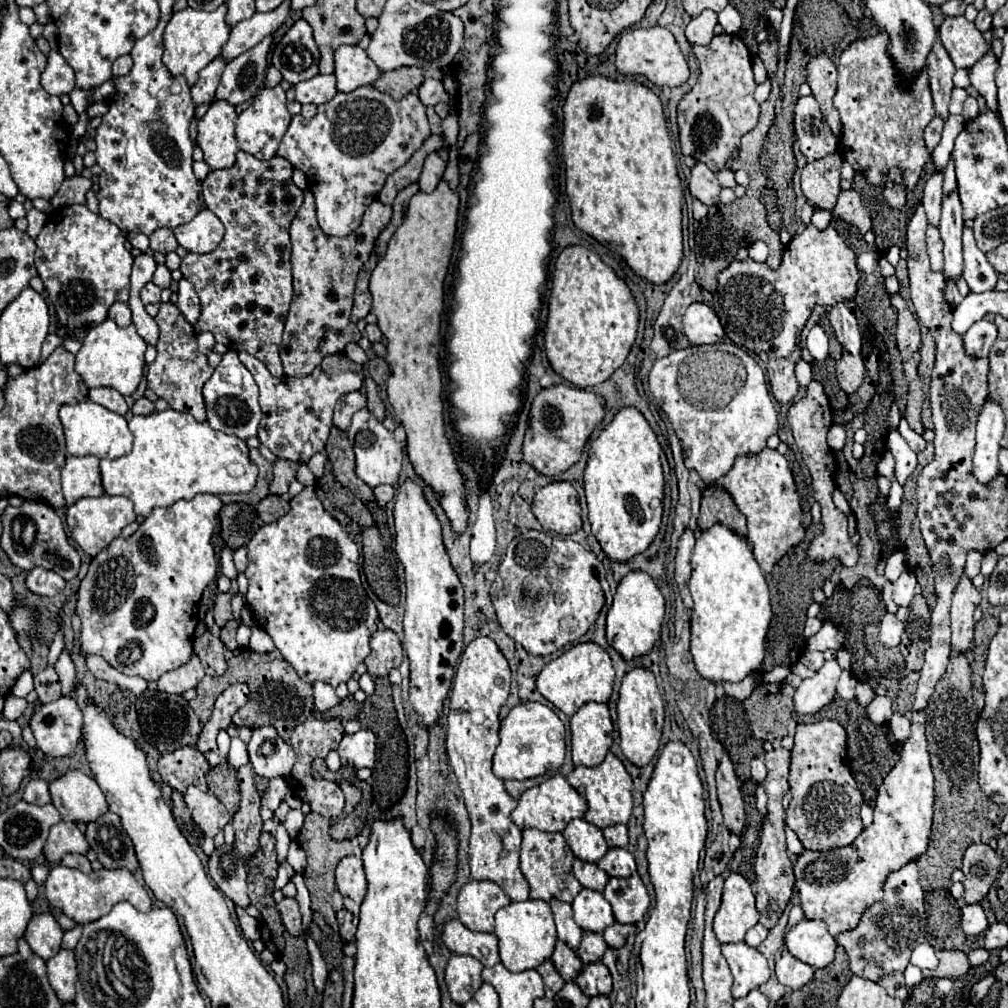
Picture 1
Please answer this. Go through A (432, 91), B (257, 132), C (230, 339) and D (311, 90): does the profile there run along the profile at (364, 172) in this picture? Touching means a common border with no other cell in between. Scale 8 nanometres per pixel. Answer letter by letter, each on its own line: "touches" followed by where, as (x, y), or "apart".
A: touches (420, 100)
B: touches (283, 135)
C: touches (287, 160)
D: touches (328, 100)

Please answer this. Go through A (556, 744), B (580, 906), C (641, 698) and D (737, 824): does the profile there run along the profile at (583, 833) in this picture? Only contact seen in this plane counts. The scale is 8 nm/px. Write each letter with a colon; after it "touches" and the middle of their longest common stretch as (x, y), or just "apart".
A: apart
B: apart
C: apart
D: apart

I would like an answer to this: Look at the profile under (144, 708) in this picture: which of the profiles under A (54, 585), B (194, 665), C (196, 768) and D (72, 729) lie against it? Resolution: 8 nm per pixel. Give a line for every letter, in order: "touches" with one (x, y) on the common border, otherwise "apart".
A: apart
B: touches (168, 692)
C: touches (176, 748)
D: apart

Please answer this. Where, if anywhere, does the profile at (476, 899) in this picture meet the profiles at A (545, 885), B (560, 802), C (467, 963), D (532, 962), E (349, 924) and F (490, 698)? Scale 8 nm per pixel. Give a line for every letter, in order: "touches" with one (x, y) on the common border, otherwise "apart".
A: apart
B: apart
C: apart
D: touches (495, 913)
E: apart
F: touches (495, 884)

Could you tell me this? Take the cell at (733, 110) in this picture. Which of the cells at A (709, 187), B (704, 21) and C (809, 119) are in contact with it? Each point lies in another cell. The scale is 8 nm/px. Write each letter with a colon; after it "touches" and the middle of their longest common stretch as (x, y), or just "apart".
A: touches (707, 167)
B: touches (704, 44)
C: apart

